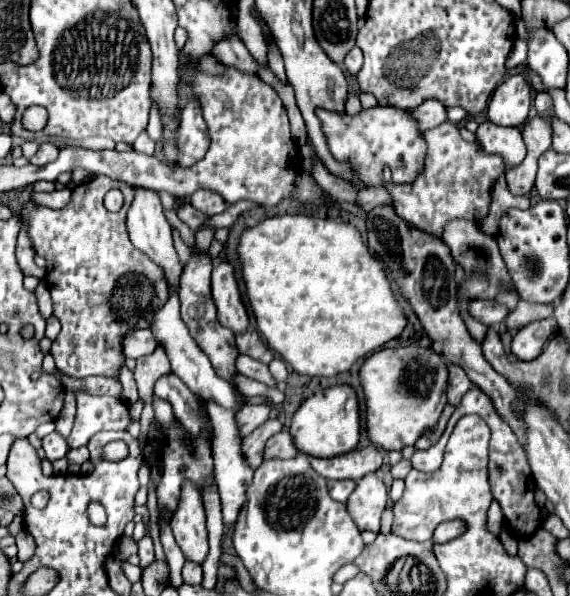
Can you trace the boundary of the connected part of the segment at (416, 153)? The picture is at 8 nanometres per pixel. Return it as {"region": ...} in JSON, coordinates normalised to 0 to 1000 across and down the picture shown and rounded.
{"region":[[[658,178],[637,185],[630,195],[595,195],[591,188],[556,185],[556,195],[567,205],[567,221],[577,238],[577,252],[591,268],[612,268],[619,282],[630,289],[633,302],[644,312],[672,312],[668,289],[672,279],[682,279],[689,289],[689,305],[725,305],[742,282],[742,265],[749,245],[739,232],[739,218],[732,205],[718,195],[718,188],[693,185],[686,178]]]}

